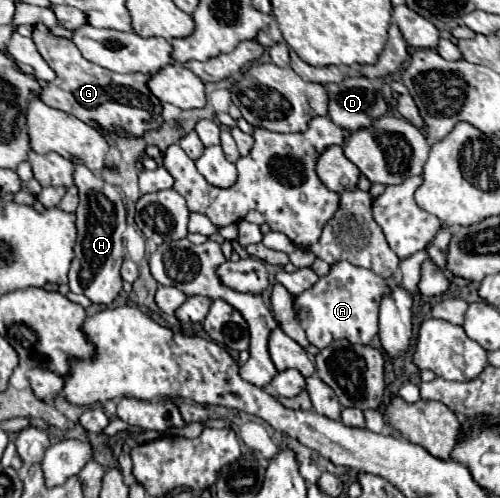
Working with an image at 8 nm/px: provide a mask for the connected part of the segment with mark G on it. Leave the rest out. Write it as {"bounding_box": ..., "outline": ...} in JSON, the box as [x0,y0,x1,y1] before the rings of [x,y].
{"bounding_box":[32,24,162,136],"outline":[[[36,24],[32,28],[32,38],[42,58],[56,72],[56,78],[48,82],[38,94],[40,100],[46,102],[48,106],[68,112],[84,120],[86,124],[92,124],[106,132],[124,128],[132,136],[142,136],[146,130],[158,128],[158,124],[162,124],[160,118],[162,104],[146,88],[146,80],[148,80],[146,74],[118,74],[98,64],[92,64],[78,52],[78,48],[74,48],[70,40],[50,36],[48,28],[42,24]]]}

